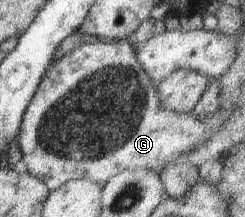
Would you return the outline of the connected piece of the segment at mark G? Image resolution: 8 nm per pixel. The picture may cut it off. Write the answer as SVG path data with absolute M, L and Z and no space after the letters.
M100 39L97 43L81 44L80 47L76 47L71 53L57 59L57 61L53 60L52 65L47 69L39 85L38 91L35 93L33 100L29 103L23 115L20 131L18 132L17 139L20 146L21 159L27 163L27 172L39 177L41 181L46 183L46 187L50 191L54 191L67 181L80 178L86 178L94 183L104 185L111 177L126 170L146 168L147 170L159 173L167 165L175 163L175 161L184 157L190 150L197 148L202 142L208 140L228 120L229 116L223 114L220 109L209 118L197 118L192 112L179 114L165 110L160 105L156 87L157 85L149 80L149 77L147 77L139 61L136 59L136 50L126 40L103 41Z

